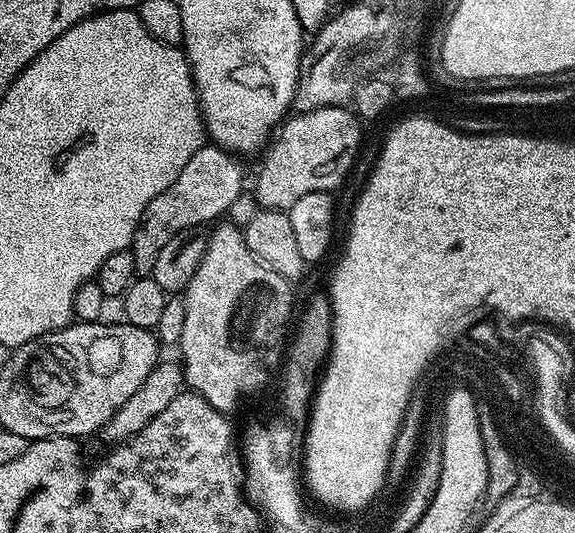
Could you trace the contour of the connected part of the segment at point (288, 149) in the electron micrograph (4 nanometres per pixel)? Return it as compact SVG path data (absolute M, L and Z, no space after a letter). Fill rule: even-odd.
M332 105L319 107L306 113L294 112L286 116L276 130L275 136L268 142L264 150L265 158L261 161L261 170L257 173L257 186L251 189L257 198L258 206L262 209L288 210L303 195L312 193L327 193L336 190L336 185L349 173L357 152L361 149L362 122L348 108Z

